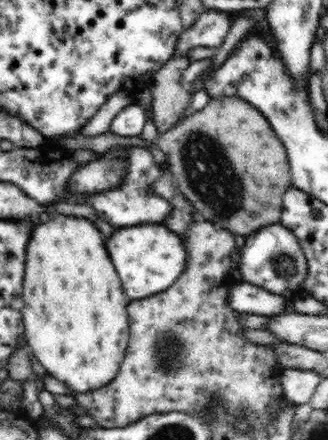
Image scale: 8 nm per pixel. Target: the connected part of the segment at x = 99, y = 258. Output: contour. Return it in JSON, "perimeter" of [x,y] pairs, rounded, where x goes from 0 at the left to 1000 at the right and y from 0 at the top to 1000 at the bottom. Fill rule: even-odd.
{"perimeter":[[[168,486],[113,505],[79,561],[79,620],[67,673],[76,770],[91,802],[159,857],[180,861],[232,898],[305,884],[360,852],[396,766],[387,698],[402,684],[378,661],[369,634],[323,566],[323,539],[296,509],[262,495]]]}

